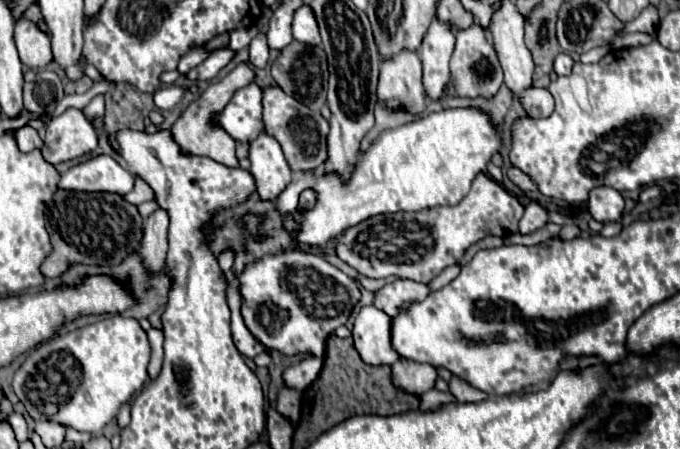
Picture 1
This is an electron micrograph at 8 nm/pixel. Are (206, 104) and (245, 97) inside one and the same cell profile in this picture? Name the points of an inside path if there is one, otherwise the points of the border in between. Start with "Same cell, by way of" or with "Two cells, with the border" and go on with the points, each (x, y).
Two cells, with the border (223, 129), (216, 126), (216, 118), (219, 117), (219, 113), (223, 112), (226, 104), (230, 102), (232, 96), (240, 88), (246, 87), (253, 81)

